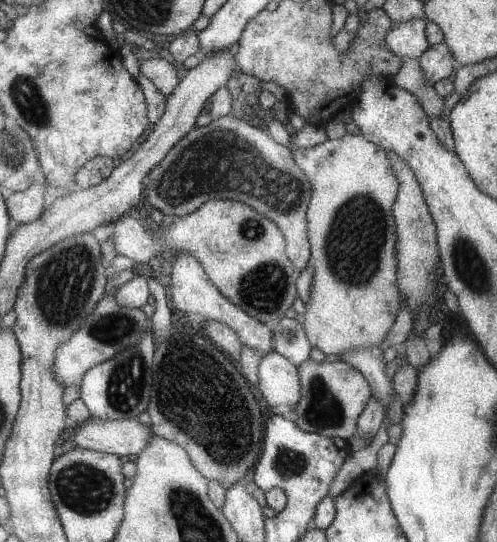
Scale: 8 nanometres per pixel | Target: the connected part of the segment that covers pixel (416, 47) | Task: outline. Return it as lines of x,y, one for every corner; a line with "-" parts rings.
407,20
401,24
393,25
385,36
385,44
391,54
405,58
419,58
421,53
429,46
425,38
426,20

